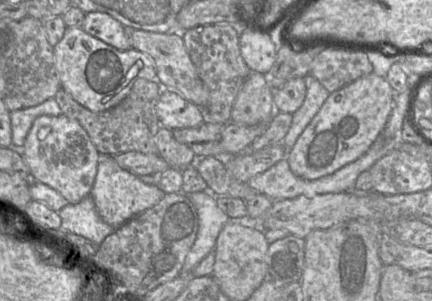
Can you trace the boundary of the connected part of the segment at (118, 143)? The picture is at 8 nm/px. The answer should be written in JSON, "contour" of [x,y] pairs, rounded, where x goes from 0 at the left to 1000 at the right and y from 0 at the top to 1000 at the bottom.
{"contour":[[[319,262],[285,332],[231,372],[197,359],[144,292],[134,299],[125,329],[144,379],[176,395],[199,432],[234,515],[271,515],[301,502],[366,512],[361,445],[373,415],[361,375],[361,346],[375,299],[377,289],[361,266]]]}

